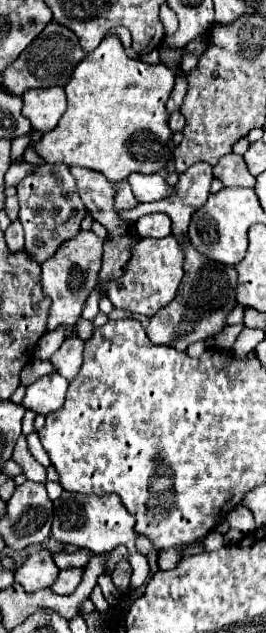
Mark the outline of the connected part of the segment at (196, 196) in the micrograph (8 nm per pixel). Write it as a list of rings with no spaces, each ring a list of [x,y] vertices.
[[[199,161],[199,165],[191,165],[191,169],[181,173],[177,193],[173,197],[157,203],[139,203],[135,209],[119,211],[119,216],[127,221],[137,221],[139,217],[153,211],[167,213],[173,223],[173,235],[179,239],[183,233],[187,233],[187,225],[193,211],[197,211],[207,201],[211,181],[213,167]]]

